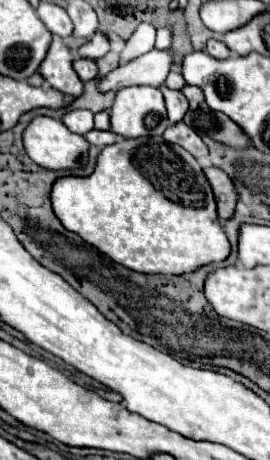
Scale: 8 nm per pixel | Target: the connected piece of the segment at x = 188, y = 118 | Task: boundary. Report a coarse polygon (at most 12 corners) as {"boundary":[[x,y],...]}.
{"boundary":[[185,85],[185,123],[235,149],[253,145],[221,111],[209,109],[199,87]]}

